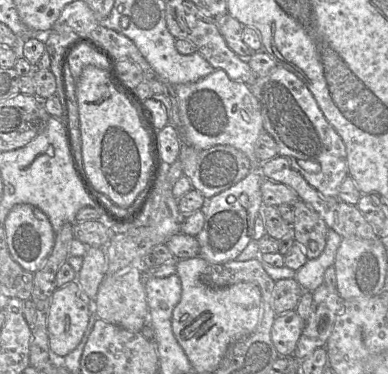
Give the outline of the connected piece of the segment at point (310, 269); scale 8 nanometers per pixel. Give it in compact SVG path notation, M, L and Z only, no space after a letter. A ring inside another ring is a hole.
M328 229L323 252L315 259L308 259L301 268L296 270L294 279L304 291L313 292L323 283L325 270L334 265L341 240L342 237L337 232Z

